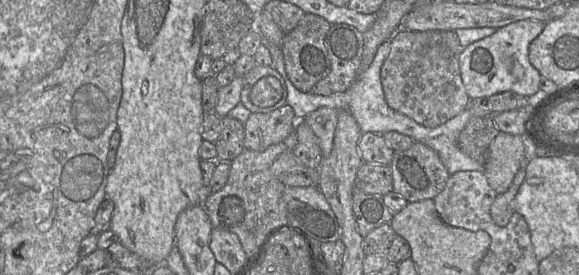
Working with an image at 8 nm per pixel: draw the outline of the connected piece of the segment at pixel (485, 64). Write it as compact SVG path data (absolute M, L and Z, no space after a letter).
M530 19L516 21L465 47L459 57L459 67L468 96L471 99L490 97L506 91L524 97L535 94L539 90L541 75L530 63L528 50L530 43L542 32L544 24Z

